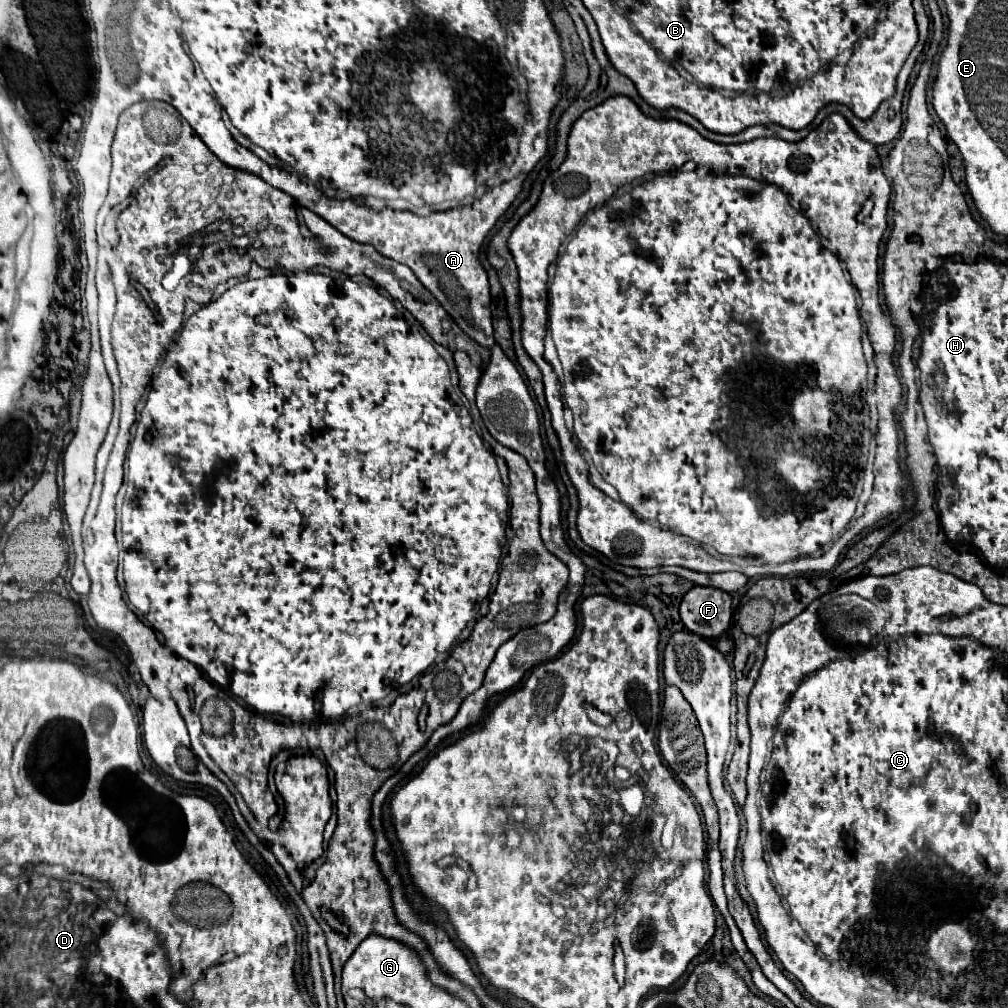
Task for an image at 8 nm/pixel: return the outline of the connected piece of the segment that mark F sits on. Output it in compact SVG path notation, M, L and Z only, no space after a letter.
M693 586L681 602L685 628L703 638L717 638L731 624L731 596L725 590Z

